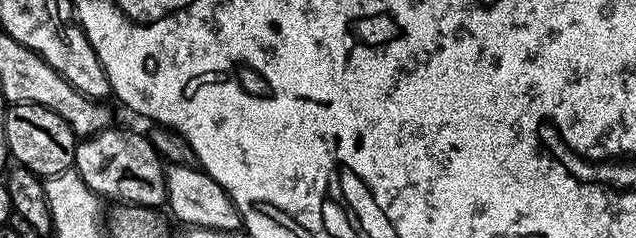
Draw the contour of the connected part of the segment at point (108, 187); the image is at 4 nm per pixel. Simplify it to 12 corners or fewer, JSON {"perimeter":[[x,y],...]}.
{"perimeter":[[143,134],[78,140],[73,168],[106,202],[164,206],[166,166]]}

